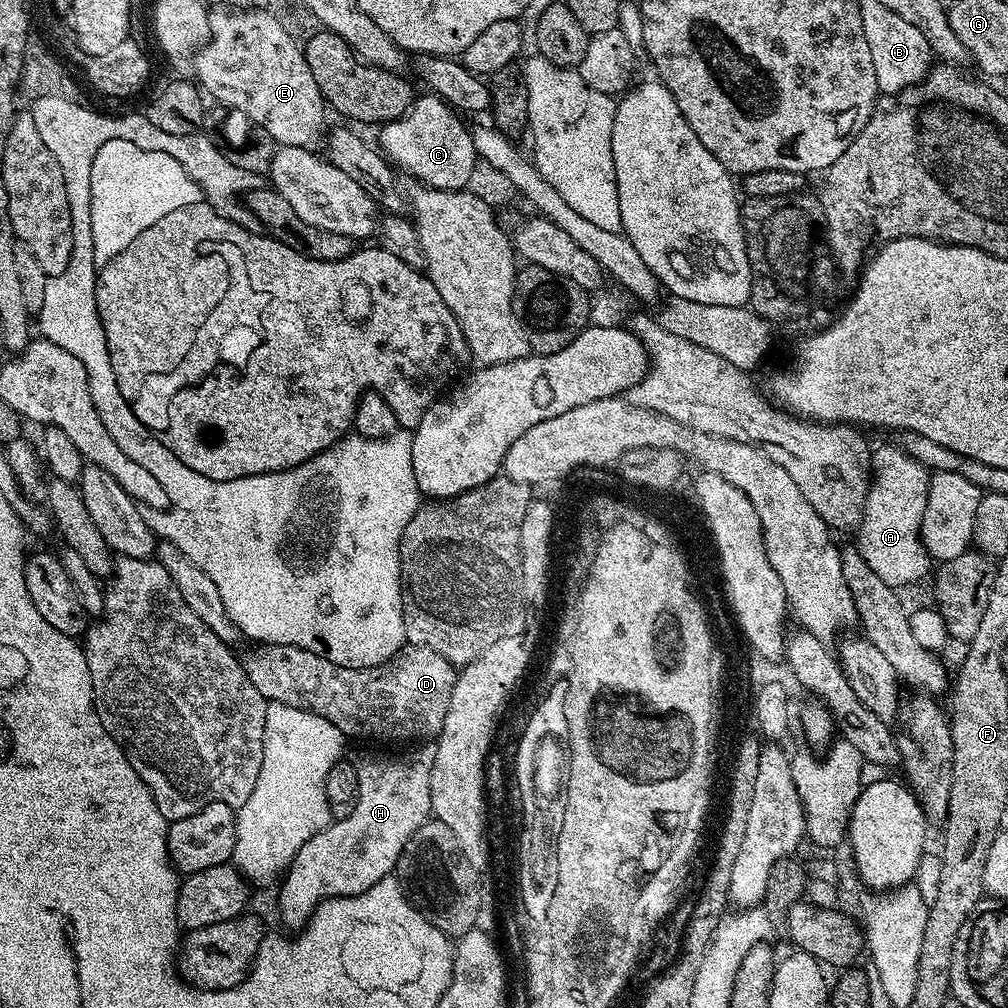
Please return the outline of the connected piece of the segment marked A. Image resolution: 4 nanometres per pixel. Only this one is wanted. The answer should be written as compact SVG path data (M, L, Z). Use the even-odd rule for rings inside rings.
M898 446L893 448L872 448L872 478L864 503L864 518L859 528L855 529L854 547L866 560L866 566L874 570L882 578L882 582L893 586L900 584L916 584L920 576L928 572L930 557L928 552L920 545L920 519L926 510L926 494L928 493L929 469L923 468L917 460L905 454Z

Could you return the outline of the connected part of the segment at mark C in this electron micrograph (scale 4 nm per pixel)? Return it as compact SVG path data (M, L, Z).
M424 94L409 108L405 116L390 120L379 129L378 147L389 164L401 173L417 176L421 185L443 192L458 192L469 187L472 171L478 165L472 132L463 124L461 113L435 94Z

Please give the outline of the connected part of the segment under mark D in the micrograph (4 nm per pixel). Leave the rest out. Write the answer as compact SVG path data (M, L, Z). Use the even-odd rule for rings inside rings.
M260 642L240 656L240 665L264 700L305 708L329 720L337 733L345 737L361 736L384 744L435 741L446 722L450 694L458 675L442 654L417 644L401 648L396 656L377 668L351 668L293 644Z

